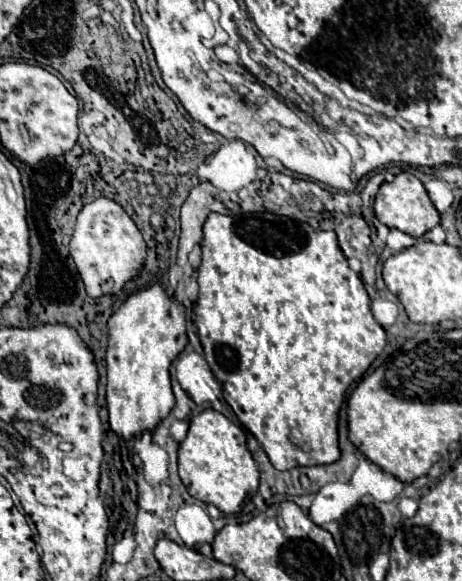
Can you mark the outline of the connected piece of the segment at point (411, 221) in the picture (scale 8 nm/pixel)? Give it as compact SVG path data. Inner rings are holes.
M404 171L398 173L392 183L380 185L380 191L378 191L376 201L374 201L374 213L376 213L378 221L384 223L386 227L396 227L396 229L400 229L416 239L440 223L440 213L432 205L422 181L410 173L404 173Z

